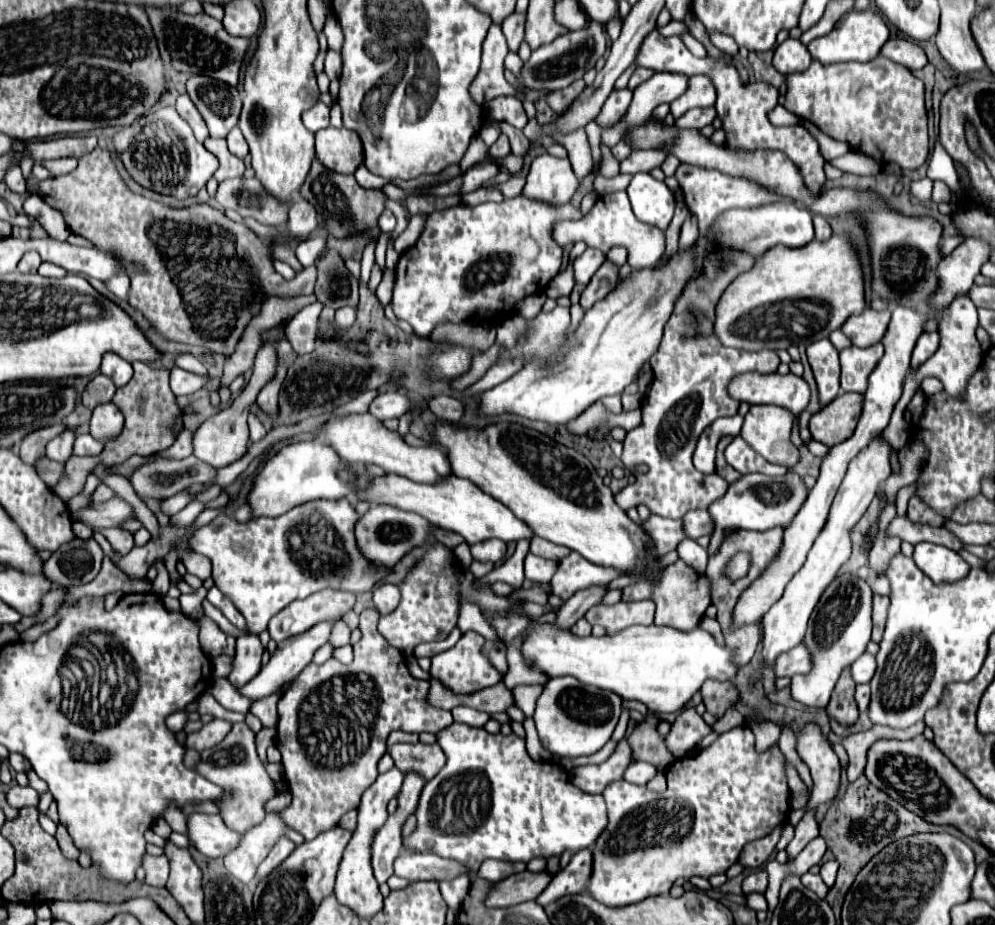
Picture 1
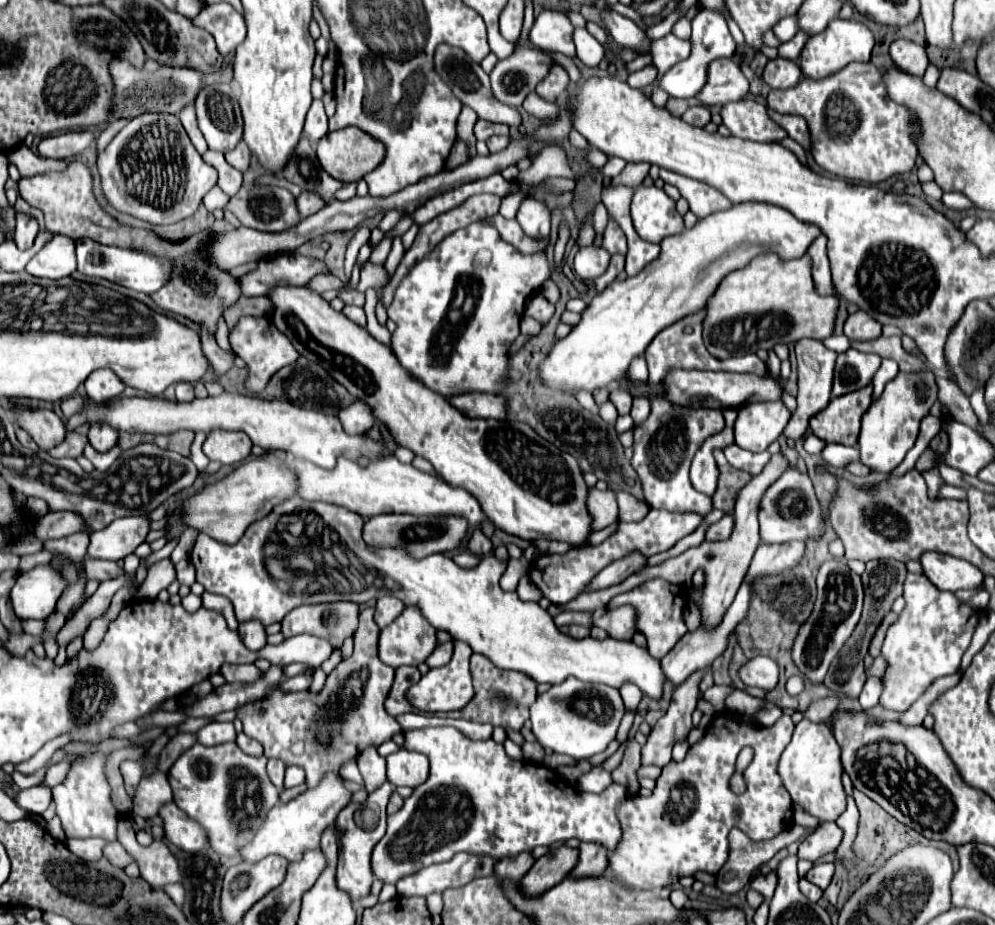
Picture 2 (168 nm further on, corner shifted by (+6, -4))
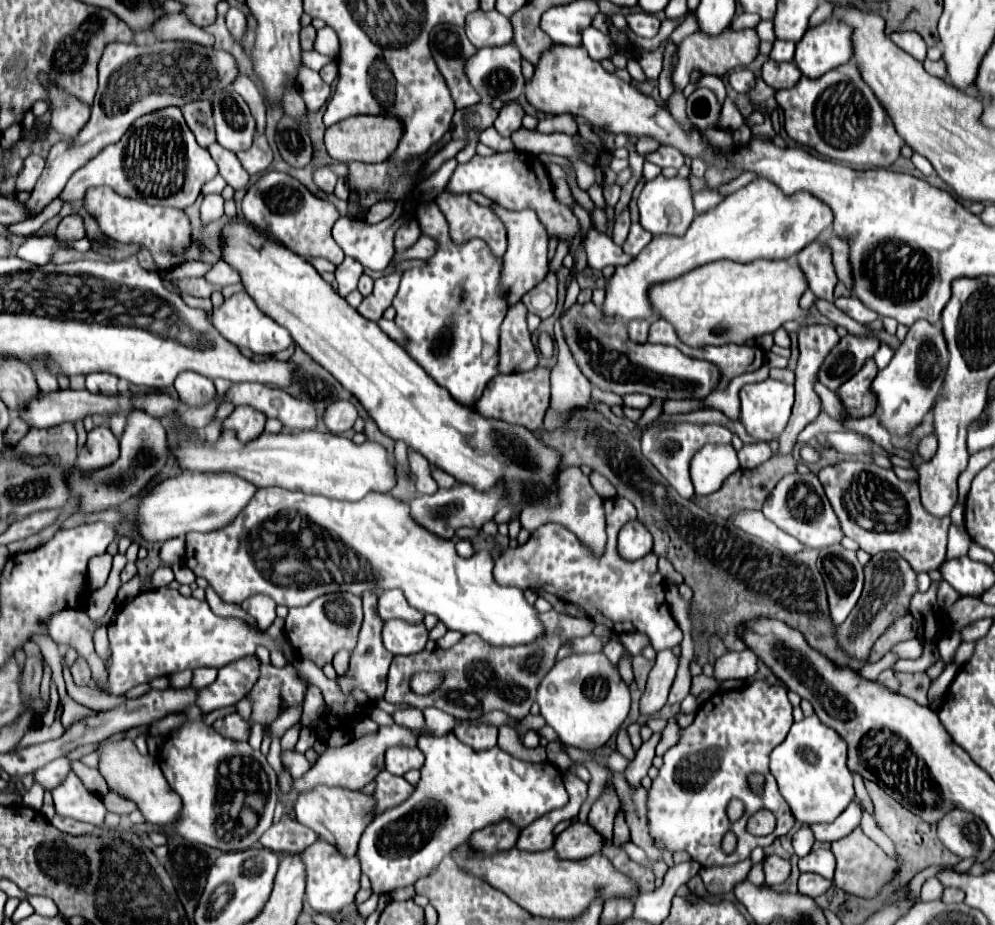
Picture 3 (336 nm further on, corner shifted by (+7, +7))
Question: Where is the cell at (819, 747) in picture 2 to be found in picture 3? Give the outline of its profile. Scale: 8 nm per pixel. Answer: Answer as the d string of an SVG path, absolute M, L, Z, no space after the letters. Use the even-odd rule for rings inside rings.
M816 715L804 717L790 727L788 737L770 755L770 773L778 783L778 791L788 801L792 815L800 825L832 823L852 801L852 773L846 765L844 739L830 727L822 725Z

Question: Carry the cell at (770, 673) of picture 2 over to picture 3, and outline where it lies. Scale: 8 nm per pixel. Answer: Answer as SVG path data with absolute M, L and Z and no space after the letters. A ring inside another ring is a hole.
M744 649L742 653L724 653L714 663L714 679L716 681L728 681L728 679L748 679L756 673L758 657Z

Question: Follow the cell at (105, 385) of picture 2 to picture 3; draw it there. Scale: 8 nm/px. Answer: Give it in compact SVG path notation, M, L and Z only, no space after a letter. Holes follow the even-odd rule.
M88 373L86 389L90 393L114 395L114 393L118 393L118 379L116 379L116 375L110 375L110 373Z

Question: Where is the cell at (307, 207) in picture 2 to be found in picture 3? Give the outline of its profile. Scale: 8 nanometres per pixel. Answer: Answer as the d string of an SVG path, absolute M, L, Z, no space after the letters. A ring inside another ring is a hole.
M320 165L314 173L314 181L316 185L322 189L322 191L328 191L332 193L334 191L334 185L336 185L336 173L328 167L328 165Z

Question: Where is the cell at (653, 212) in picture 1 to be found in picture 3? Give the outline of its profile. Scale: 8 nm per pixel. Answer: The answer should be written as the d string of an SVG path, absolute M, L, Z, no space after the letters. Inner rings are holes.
M658 175L654 181L648 181L638 197L638 209L640 209L640 225L652 233L652 235L684 235L684 231L690 227L694 219L694 207L692 207L692 189L688 177L664 177Z

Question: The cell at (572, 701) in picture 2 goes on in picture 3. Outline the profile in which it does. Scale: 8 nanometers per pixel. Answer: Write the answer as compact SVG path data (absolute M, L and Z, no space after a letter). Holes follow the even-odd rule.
M604 653L560 659L538 689L538 705L560 741L578 749L598 749L620 729L630 711L630 689Z

